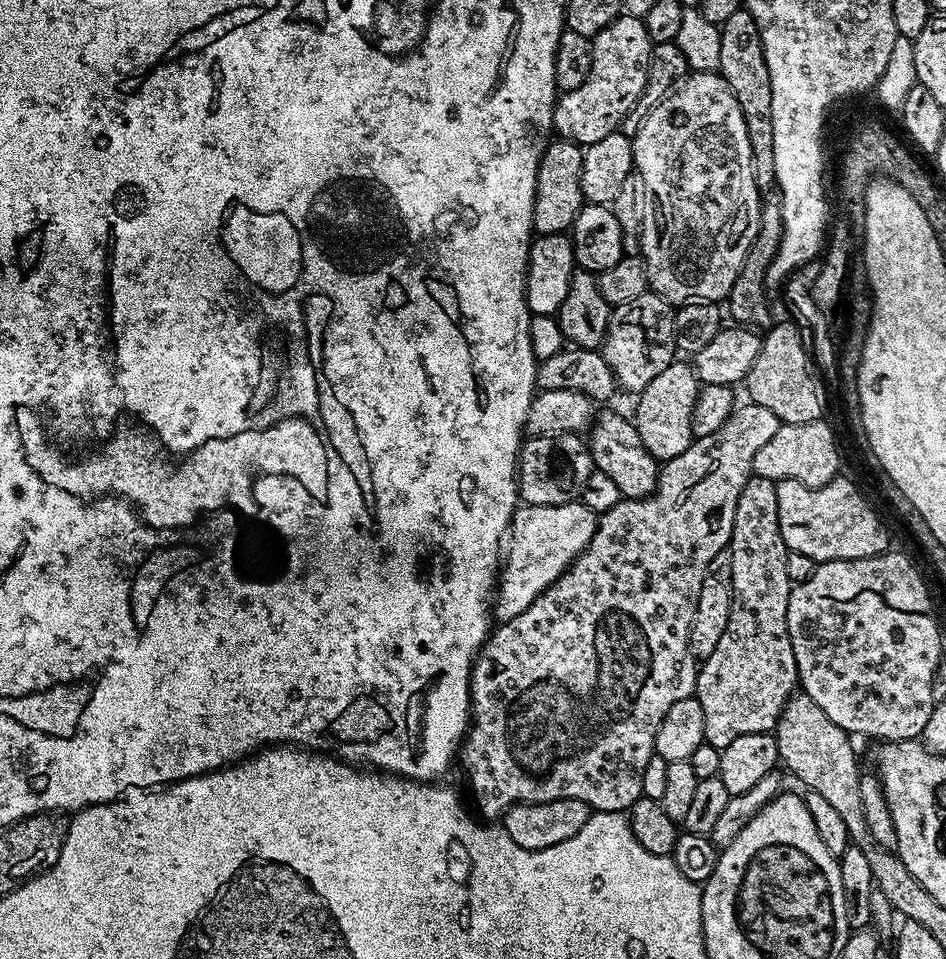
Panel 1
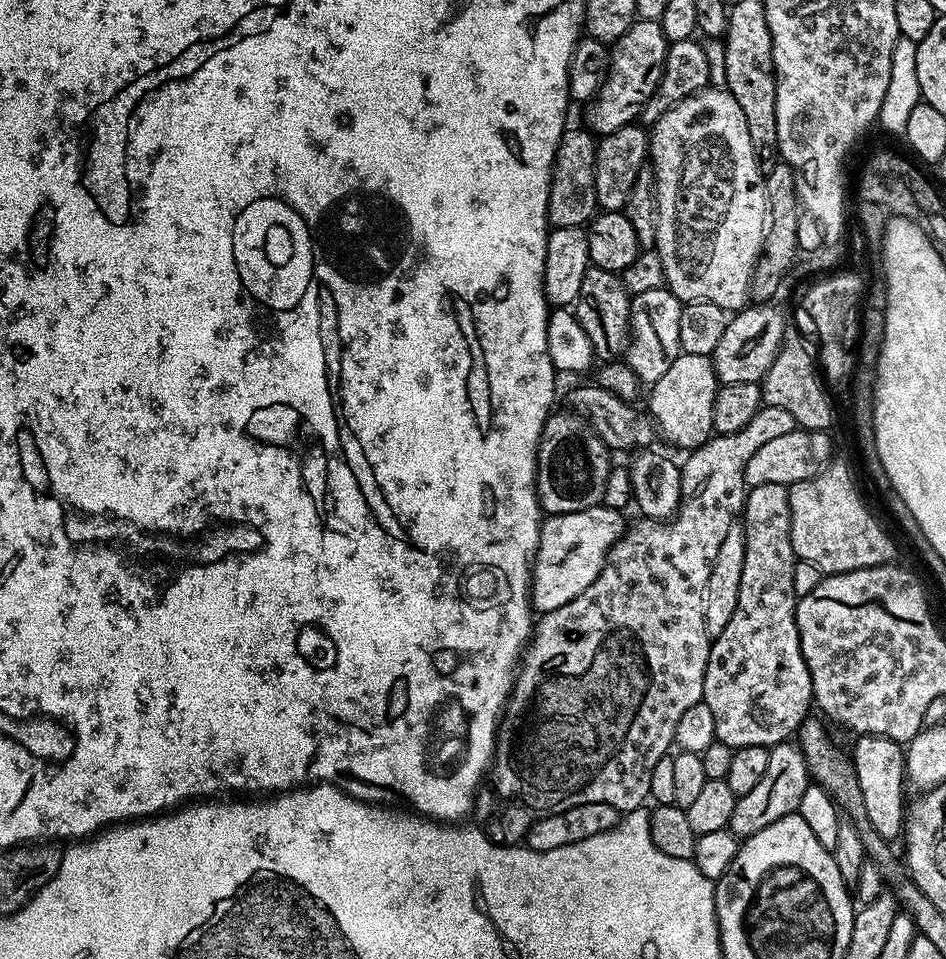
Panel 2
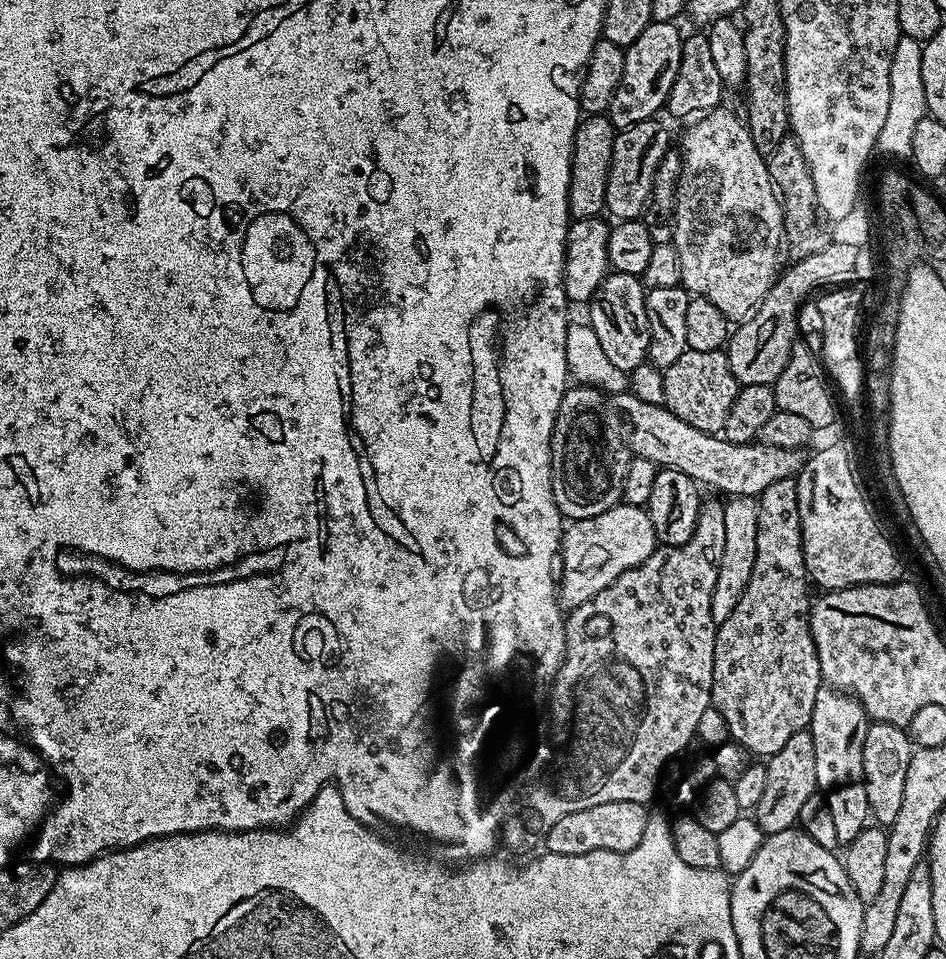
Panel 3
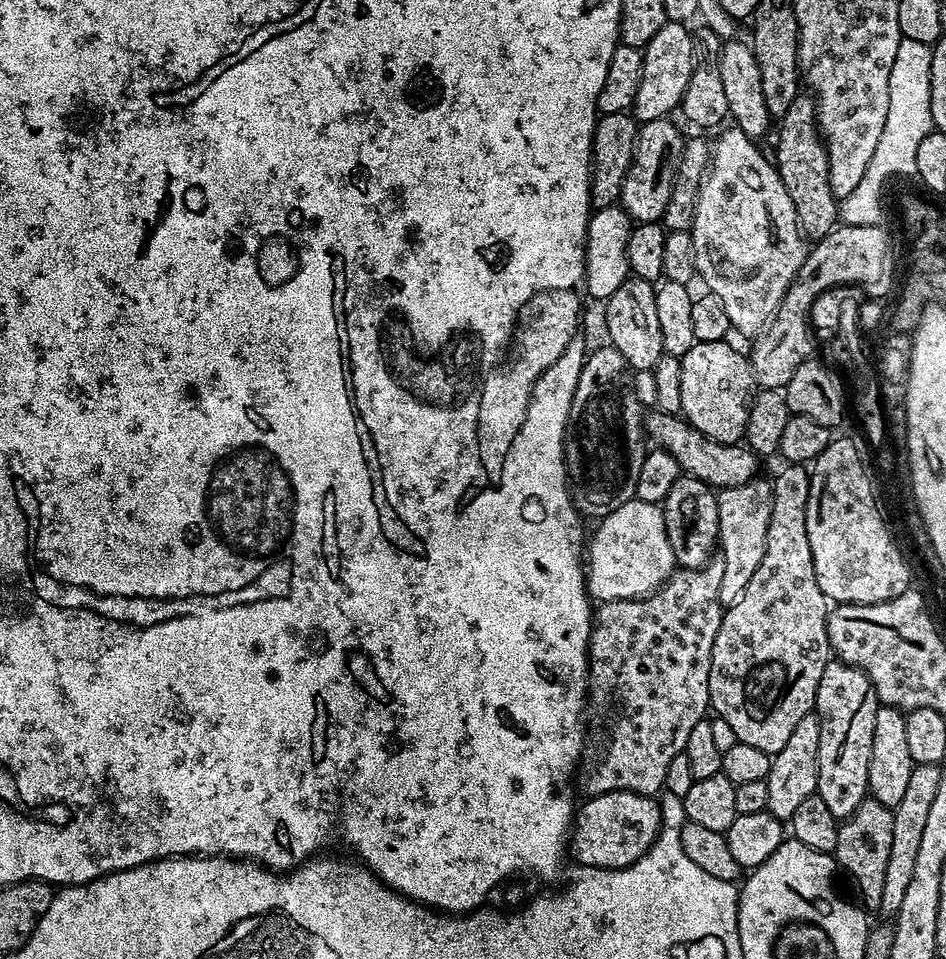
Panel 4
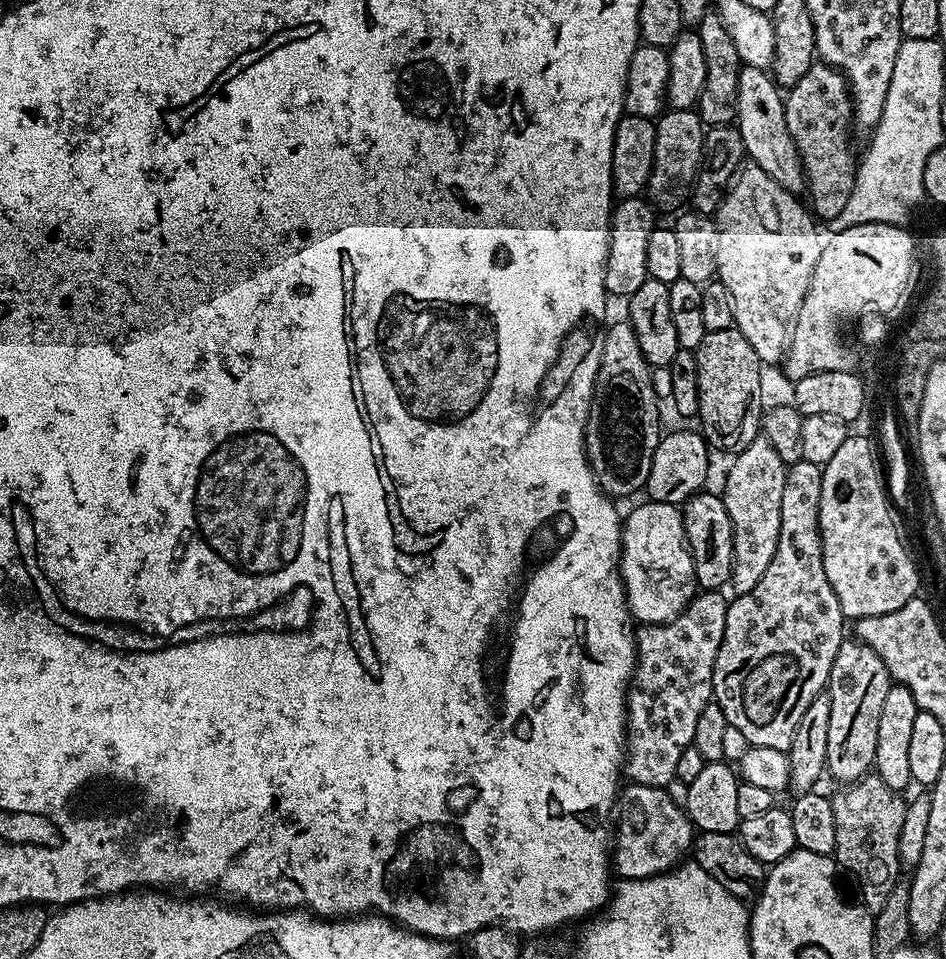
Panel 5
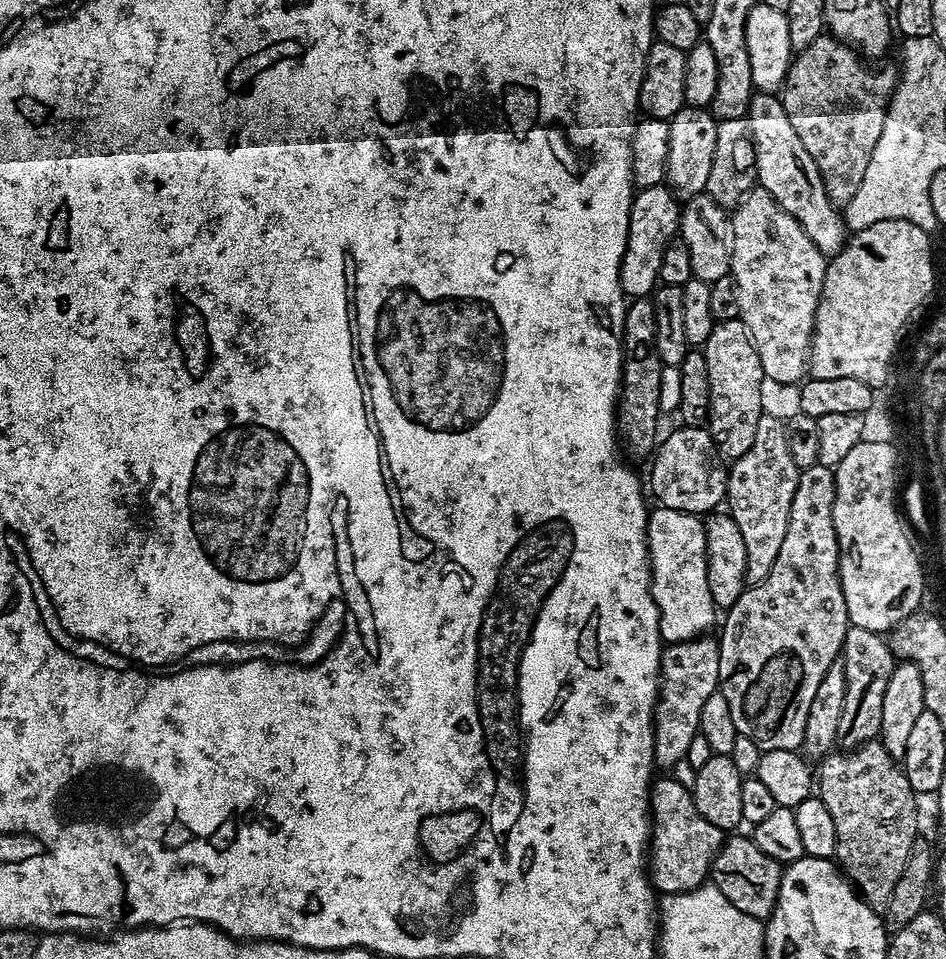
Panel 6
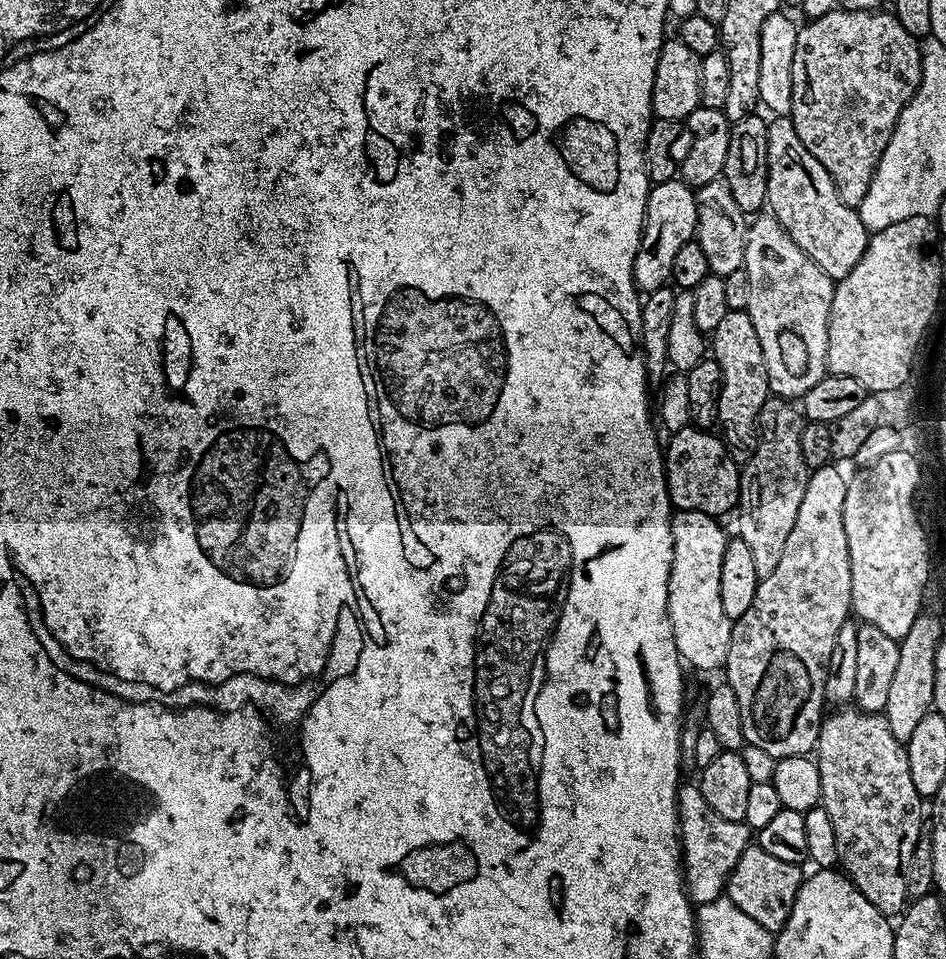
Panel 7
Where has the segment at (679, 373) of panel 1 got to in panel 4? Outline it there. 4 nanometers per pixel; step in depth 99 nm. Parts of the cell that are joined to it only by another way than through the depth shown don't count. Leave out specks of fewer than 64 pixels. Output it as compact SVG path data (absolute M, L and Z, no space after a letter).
M727 339L718 342L698 342L686 350L686 354L680 357L682 366L682 406L680 412L683 419L687 420L693 428L696 428L706 438L710 438L719 444L740 444L745 439L744 431L748 425L748 409L752 406L754 395L754 377L752 375L752 361L728 344Z

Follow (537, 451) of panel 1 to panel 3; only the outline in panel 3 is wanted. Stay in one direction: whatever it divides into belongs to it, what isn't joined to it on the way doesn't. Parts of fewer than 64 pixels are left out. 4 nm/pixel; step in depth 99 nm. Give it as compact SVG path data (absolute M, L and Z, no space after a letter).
M593 386L565 388L552 431L552 489L561 517L569 521L594 518L610 510L615 504L621 503L629 459L628 443L622 435L621 425L617 423L610 411L605 393Z

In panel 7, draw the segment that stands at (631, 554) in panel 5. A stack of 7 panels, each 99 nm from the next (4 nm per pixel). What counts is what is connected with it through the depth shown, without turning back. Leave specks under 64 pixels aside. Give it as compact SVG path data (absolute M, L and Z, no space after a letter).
M680 510L672 517L672 537L674 538L674 558L670 566L668 583L668 617L674 630L674 642L685 665L693 664L704 672L715 668L723 669L728 663L728 651L732 641L732 622L722 610L722 554L730 539L724 533L721 521L715 516L698 510Z

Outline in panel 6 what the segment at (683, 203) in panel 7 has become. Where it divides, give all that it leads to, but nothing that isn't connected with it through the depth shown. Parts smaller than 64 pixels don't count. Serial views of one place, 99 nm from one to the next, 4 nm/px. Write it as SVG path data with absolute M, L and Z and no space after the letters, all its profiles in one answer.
M664 184L639 189L630 206L630 226L626 234L626 250L620 263L620 285L628 298L648 298L656 291L660 279L662 254L680 231L681 205Z

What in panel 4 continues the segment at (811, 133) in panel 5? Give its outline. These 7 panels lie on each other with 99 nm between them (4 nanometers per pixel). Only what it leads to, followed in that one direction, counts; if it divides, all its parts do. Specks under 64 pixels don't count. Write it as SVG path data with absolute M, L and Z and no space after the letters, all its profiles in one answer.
M807 95L796 96L794 102L790 102L790 110L779 117L780 133L776 136L774 163L776 172L786 186L786 194L790 194L790 202L794 202L800 231L809 241L815 242L837 227L838 198L830 186L828 152L824 149L824 137L820 135L816 123L816 101Z

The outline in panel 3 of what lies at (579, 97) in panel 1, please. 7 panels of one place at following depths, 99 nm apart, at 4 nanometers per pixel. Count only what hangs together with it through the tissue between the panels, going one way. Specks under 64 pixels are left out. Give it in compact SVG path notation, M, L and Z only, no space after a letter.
M653 20L634 38L630 47L624 49L624 66L622 82L610 102L606 113L616 129L629 128L634 122L651 120L656 111L663 109L668 103L670 86L674 86L674 78L678 78L678 66L682 58L682 46L685 37L680 36L677 25L670 20Z

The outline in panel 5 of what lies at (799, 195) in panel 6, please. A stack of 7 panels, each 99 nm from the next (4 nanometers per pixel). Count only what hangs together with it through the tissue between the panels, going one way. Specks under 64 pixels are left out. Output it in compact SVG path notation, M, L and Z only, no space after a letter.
M744 66L741 67L734 95L736 97L734 126L742 134L747 159L755 167L766 170L766 174L774 178L774 182L778 182L778 186L782 186L787 192L803 193L806 188L804 168L800 165L800 155L794 146L794 138L790 138L790 130L786 130L784 96L781 89L765 69Z

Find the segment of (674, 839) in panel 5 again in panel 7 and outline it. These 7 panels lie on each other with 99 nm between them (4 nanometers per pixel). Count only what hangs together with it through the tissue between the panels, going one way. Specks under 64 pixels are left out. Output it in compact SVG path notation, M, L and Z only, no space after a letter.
M696 782L685 783L681 787L678 793L678 807L684 886L688 899L696 906L714 902L725 895L734 866L738 866L738 858L742 858L753 839L753 829L739 820L722 818L722 814L710 810L706 798L702 798L699 783Z

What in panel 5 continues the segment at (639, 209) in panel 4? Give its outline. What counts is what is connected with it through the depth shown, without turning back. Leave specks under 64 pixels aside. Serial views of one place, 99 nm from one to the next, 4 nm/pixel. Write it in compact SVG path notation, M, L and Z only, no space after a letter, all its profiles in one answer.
M672 108L655 121L654 162L646 196L657 209L676 208L689 199L706 152L706 124L703 122L701 113L692 108Z

